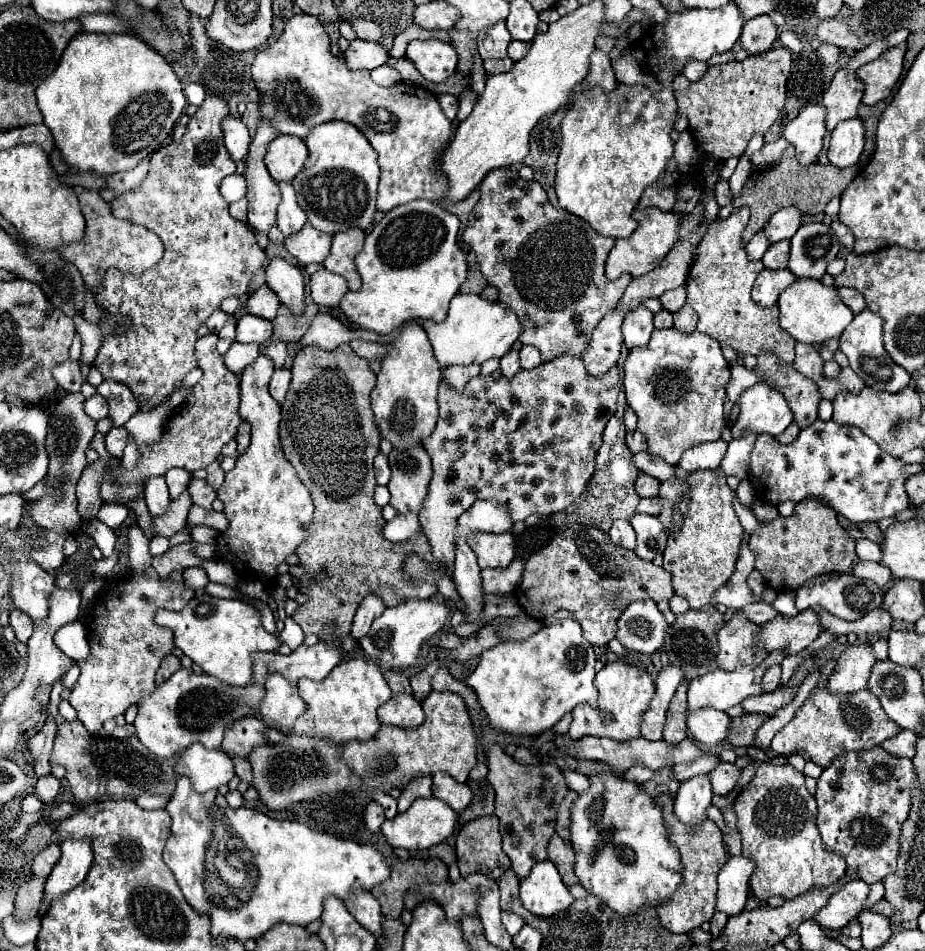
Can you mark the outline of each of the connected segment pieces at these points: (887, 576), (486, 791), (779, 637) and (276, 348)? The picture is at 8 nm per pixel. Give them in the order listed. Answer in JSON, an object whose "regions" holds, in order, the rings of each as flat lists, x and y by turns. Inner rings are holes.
{"regions":[[[857,562,853,566,851,574,861,578,861,580,873,580,879,588,887,586,887,582,891,580,891,572,885,566,877,564,877,562]],[[467,780,467,786,473,792,473,800,471,804,459,814,459,822,467,824,475,818,481,818,485,814,493,814,493,798,495,792,493,788,483,780,483,782,475,782,475,780]],[[799,612,797,616,777,616,767,624,761,624,761,632,755,640,757,650,799,654,821,632,821,624,815,612]],[[273,340,273,342,267,346,265,356,273,360,275,368,281,368,283,362,285,362,285,358,287,358,287,346,285,346,283,342,275,342,275,340]]]}

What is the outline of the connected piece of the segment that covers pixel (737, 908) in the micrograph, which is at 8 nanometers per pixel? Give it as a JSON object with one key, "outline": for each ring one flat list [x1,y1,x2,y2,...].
{"outline":[[731,856,719,870,717,910,727,916,737,916,749,898,749,880,755,872,755,862,743,856]]}

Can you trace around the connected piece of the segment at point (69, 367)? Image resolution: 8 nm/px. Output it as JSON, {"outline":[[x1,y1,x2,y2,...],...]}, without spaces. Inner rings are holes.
{"outline":[[65,360,65,362,57,364,53,368,53,378,55,378,57,386,65,392,79,392,81,384,83,384,79,362,73,362,73,360]]}

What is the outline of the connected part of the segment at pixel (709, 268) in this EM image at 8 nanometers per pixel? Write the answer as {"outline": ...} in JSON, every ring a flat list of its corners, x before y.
{"outline":[[741,208,731,212,727,220,717,220,709,226,709,230,705,232,705,238,697,246,697,258,689,270,687,304,691,304,691,308,699,316,697,330,719,340,721,346,731,346,735,352,739,352,739,356,755,356,759,350,771,350,785,364,793,364,795,340,779,326,779,308,777,306,761,308,751,300,751,288,757,274,763,270,763,262,749,262,745,250,741,248,741,232,747,226,747,220,749,220,749,210]]}

